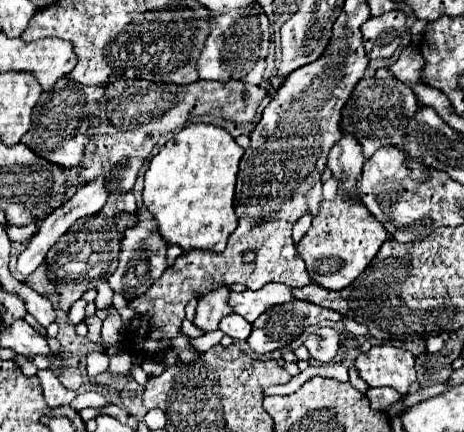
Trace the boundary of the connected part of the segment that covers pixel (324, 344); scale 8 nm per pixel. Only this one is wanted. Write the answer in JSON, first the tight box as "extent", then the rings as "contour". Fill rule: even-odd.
{"extent":[305,326,341,364],"contour":[[[329,326],[317,328],[305,340],[305,348],[309,350],[311,358],[321,362],[321,364],[331,362],[337,356],[339,346],[341,346],[341,334],[335,328],[329,328]]]}

